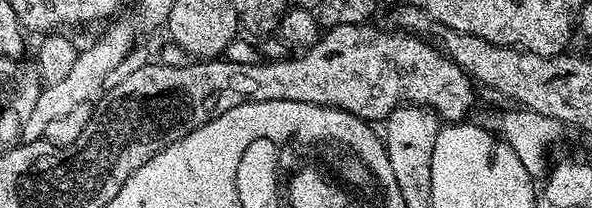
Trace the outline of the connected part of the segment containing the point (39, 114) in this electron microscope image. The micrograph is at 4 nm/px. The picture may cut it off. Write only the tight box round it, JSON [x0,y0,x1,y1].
[22,17,137,141]

